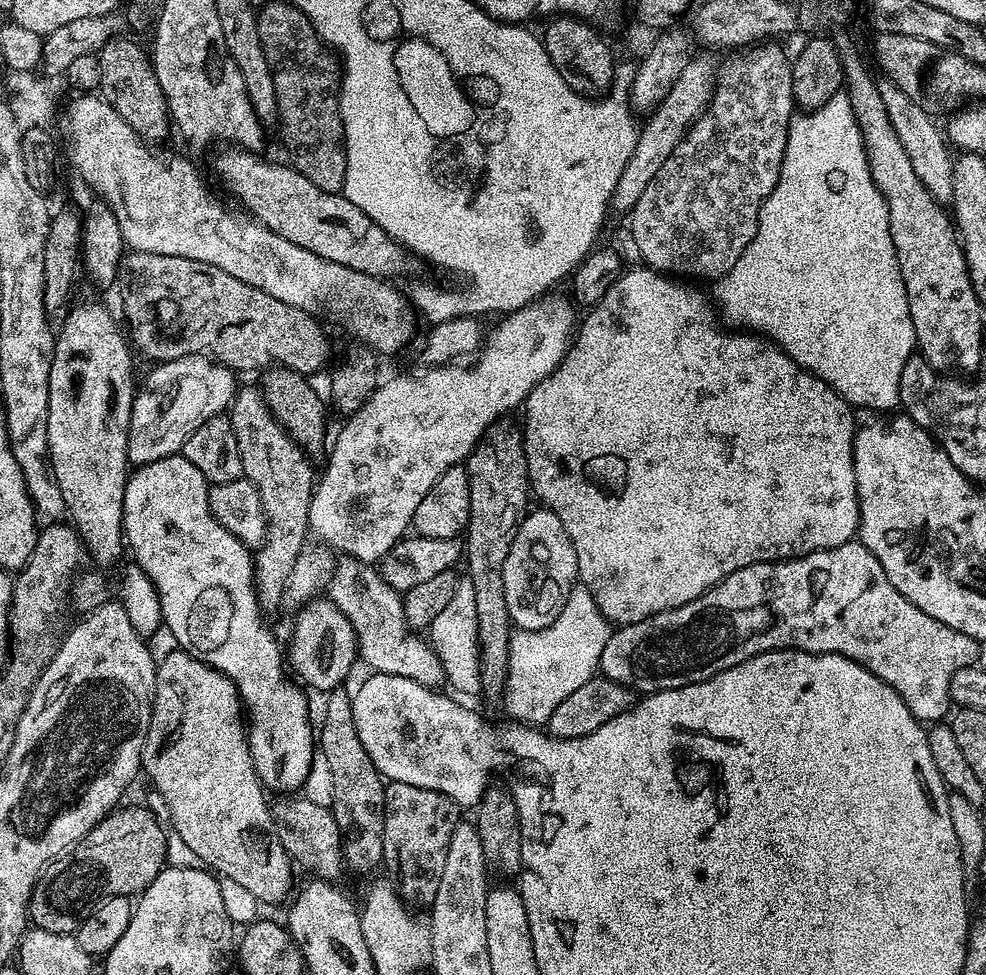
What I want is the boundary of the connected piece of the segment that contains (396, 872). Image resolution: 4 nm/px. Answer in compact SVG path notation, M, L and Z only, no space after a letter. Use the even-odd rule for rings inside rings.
M397 780L391 781L384 792L383 867L388 867L387 875L394 881L394 887L406 905L417 904L427 909L434 902L434 894L438 894L438 882L442 882L450 838L458 823L458 806L449 796L422 790L422 786L406 786L406 782Z

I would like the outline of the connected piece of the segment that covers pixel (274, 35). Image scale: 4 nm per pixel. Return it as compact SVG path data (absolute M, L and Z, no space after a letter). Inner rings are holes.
M287 2L268 4L259 9L258 38L262 38L262 50L270 62L274 78L274 90L278 102L279 127L284 127L284 136L296 155L294 167L302 175L314 182L322 191L343 193L346 182L346 154L344 153L344 127L340 121L340 85L342 83L342 64L327 47L319 34L313 30L312 23L294 6Z

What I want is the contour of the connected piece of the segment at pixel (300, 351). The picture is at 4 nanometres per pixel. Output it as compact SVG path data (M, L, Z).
M129 251L120 265L118 273L119 288L120 296L124 299L124 316L128 319L129 330L132 331L132 338L130 334L131 343L134 345L137 353L144 352L145 358L152 360L151 362L177 360L183 356L207 356L215 361L215 363L222 364L226 368L231 368L237 374L252 372L255 368L267 370L276 365L279 365L281 368L289 368L301 374L313 374L312 372L318 371L319 368L326 367L325 369L327 369L329 367L328 336L324 333L323 326L316 321L319 319L313 313L302 310L298 306L290 306L286 302L278 302L278 298L270 298L270 294L266 294L254 286L246 286L246 282L242 282L238 278L226 274L226 270L218 270L218 266L214 266L213 264L198 262L190 258L182 258L181 256Z

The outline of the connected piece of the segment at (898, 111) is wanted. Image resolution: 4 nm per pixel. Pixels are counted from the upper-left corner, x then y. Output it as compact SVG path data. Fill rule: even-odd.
M887 78L877 79L878 94L882 94L882 102L886 106L886 114L890 114L890 124L898 134L902 146L906 146L906 154L910 154L910 162L914 165L914 174L922 178L922 186L938 201L951 201L954 194L954 163L953 149L946 139L945 133L935 124L933 113L929 112L919 100L910 98L903 90Z

